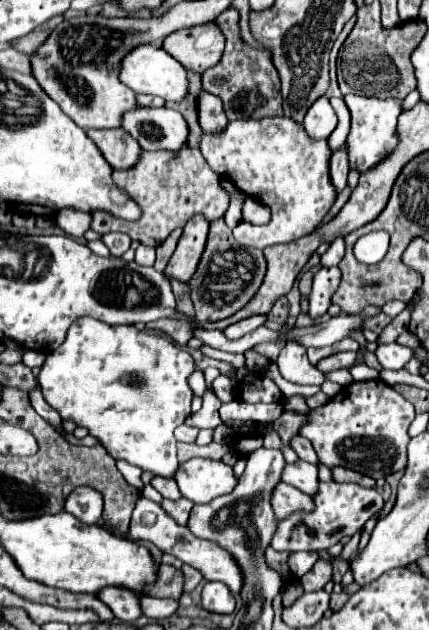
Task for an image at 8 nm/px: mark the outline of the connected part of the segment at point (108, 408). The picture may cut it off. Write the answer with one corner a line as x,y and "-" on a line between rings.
78,317
70,325
66,341
46,357
38,383
42,385
48,405
54,407
62,419
72,419
78,427
86,427
112,459
128,461
162,477
174,477
178,469
174,429
192,413
190,401
194,393
188,385
188,377
194,369
190,353
158,331
142,331
134,325
106,325
92,317

